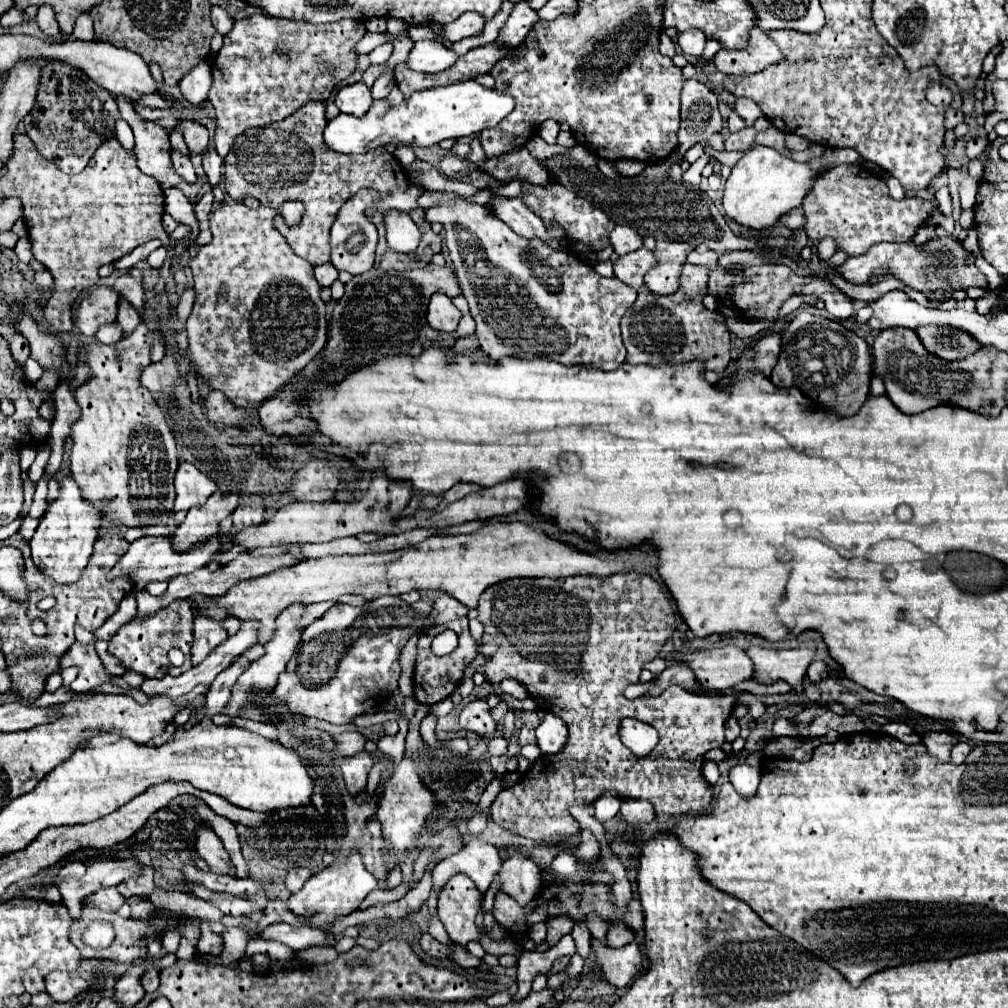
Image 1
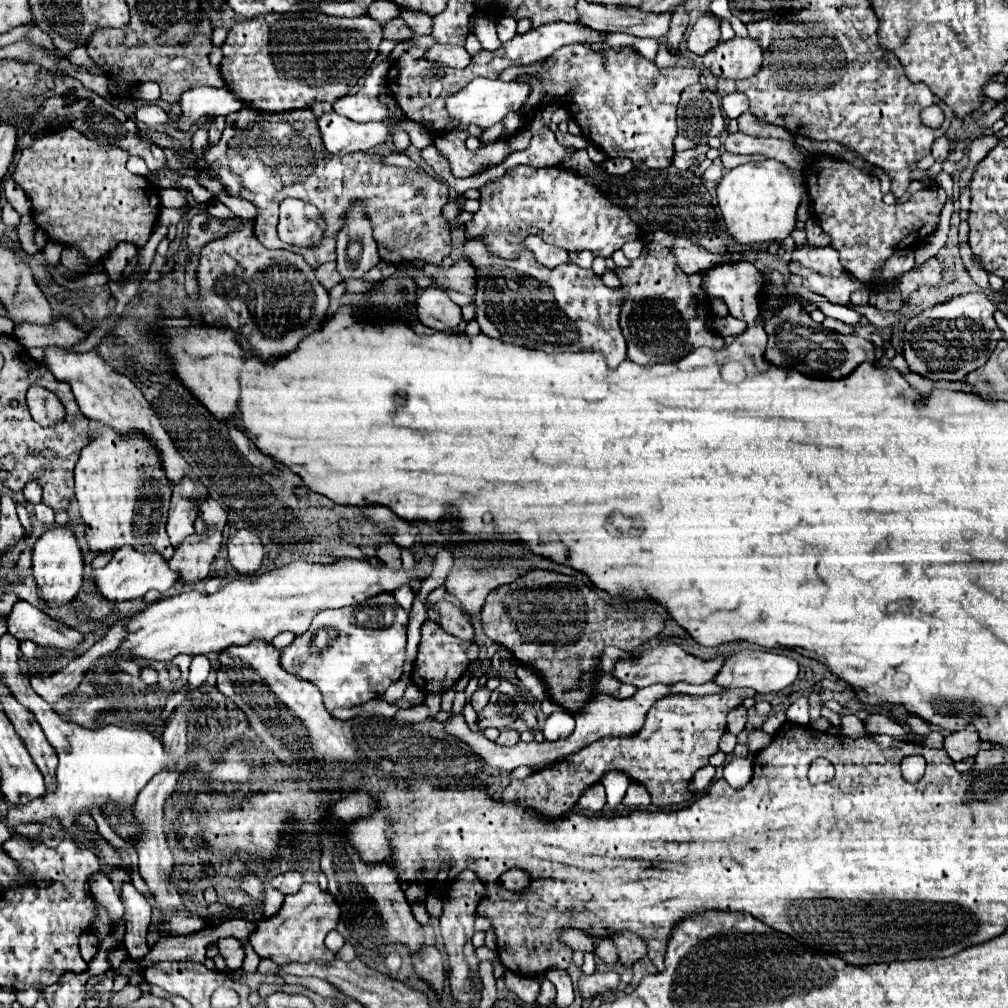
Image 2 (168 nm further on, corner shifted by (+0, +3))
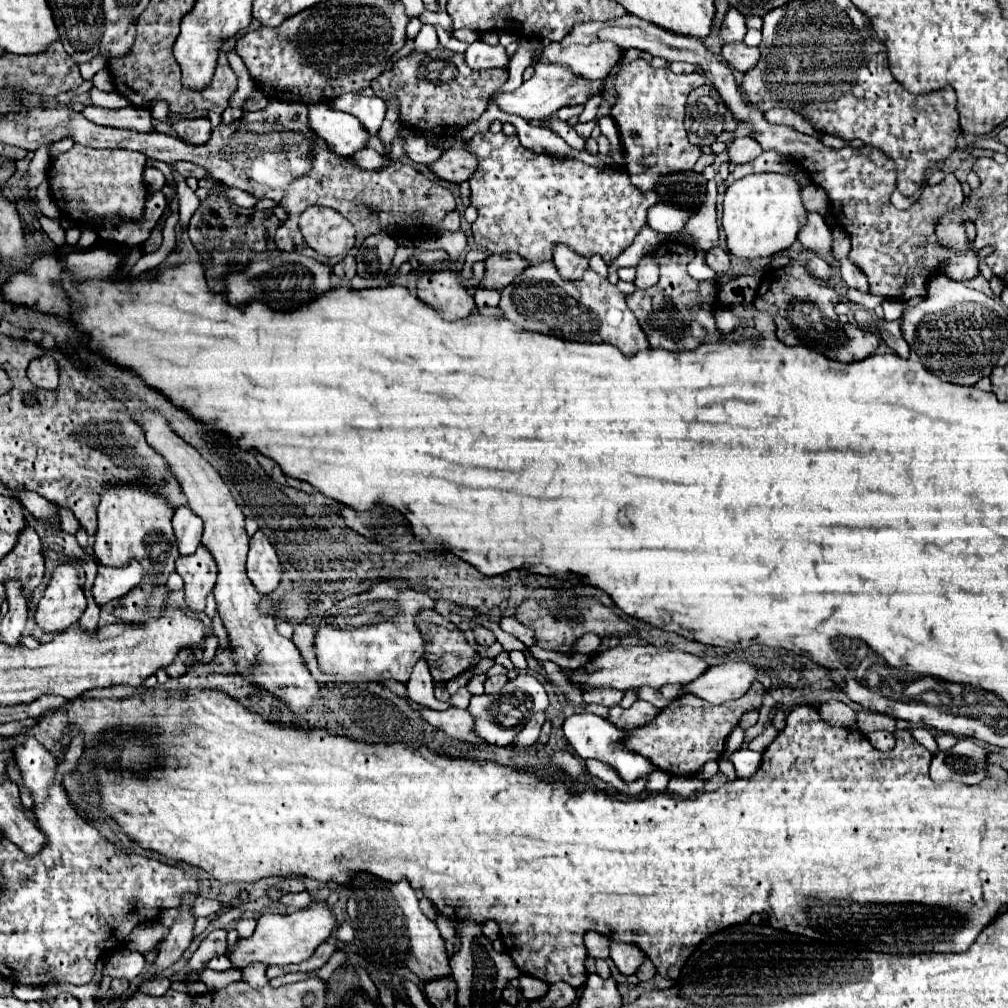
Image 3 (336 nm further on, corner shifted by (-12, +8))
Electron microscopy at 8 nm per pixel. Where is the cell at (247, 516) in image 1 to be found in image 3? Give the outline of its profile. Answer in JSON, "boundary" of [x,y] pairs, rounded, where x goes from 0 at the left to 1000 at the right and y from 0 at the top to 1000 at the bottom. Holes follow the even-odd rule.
{"boundary":[[[254,527],[248,535],[248,547],[244,557],[244,568],[248,578],[258,590],[268,590],[280,576],[280,561],[268,537],[260,527]]]}

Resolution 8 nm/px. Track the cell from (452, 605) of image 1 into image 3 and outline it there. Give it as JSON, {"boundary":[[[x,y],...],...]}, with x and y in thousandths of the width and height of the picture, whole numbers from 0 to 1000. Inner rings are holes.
{"boundary":[[[474,620],[474,622],[470,624],[470,632],[472,632],[472,638],[478,640],[478,642],[486,642],[486,640],[492,636],[490,628],[488,628],[486,624],[478,622],[478,620]]]}

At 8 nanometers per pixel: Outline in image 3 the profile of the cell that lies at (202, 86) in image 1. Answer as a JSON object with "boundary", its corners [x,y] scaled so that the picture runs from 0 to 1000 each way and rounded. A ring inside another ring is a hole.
{"boundary":[[[185,118],[185,120],[169,120],[175,128],[177,136],[188,144],[202,144],[210,134],[210,126],[206,118]]]}

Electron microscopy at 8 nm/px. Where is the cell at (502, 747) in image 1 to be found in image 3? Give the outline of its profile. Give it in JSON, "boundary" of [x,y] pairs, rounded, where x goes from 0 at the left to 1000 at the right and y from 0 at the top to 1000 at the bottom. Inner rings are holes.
{"boundary":[[[540,705],[532,707],[532,709],[522,717],[522,721],[518,723],[518,727],[516,727],[516,731],[514,731],[514,737],[512,737],[510,741],[512,741],[512,743],[530,741],[530,737],[532,737],[534,731],[536,731],[536,723],[538,723],[540,715],[542,715],[542,707],[540,707]]]}

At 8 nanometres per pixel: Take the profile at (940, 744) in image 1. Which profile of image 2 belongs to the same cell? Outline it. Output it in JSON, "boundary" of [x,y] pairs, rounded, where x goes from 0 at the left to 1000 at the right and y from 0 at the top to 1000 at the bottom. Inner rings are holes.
{"boundary":[[[960,720],[952,726],[946,726],[937,734],[937,744],[940,746],[940,750],[946,756],[956,754],[960,750],[968,750],[970,744],[974,744],[974,742],[982,742],[982,738],[976,738],[964,720]]]}

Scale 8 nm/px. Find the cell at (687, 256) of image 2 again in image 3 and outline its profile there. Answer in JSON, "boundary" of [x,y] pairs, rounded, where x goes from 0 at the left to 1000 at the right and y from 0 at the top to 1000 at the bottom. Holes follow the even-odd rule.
{"boundary":[[[714,245],[704,247],[700,253],[700,259],[712,273],[724,273],[724,253],[718,247]]]}

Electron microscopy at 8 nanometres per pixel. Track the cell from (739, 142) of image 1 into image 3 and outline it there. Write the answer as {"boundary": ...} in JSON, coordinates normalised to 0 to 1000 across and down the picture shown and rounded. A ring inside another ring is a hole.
{"boundary":[[[730,136],[722,146],[722,158],[728,164],[744,162],[754,152],[756,152],[756,146],[746,136]]]}

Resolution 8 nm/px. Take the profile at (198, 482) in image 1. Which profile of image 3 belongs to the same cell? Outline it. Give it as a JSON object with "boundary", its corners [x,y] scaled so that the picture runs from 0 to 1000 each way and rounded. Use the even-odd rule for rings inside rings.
{"boundary":[[[179,503],[179,505],[175,505],[175,509],[171,513],[171,523],[173,523],[179,551],[190,551],[198,541],[200,523],[202,523],[200,515],[196,511],[192,511],[190,505]]]}

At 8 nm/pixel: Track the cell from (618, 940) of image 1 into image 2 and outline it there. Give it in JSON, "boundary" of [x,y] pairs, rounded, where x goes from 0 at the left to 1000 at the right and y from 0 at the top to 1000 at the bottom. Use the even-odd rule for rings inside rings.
{"boundary":[[[613,925],[611,929],[605,929],[605,931],[611,937],[613,946],[615,946],[615,954],[619,958],[627,958],[631,952],[641,948],[641,937],[631,927],[627,927],[627,925]]]}

